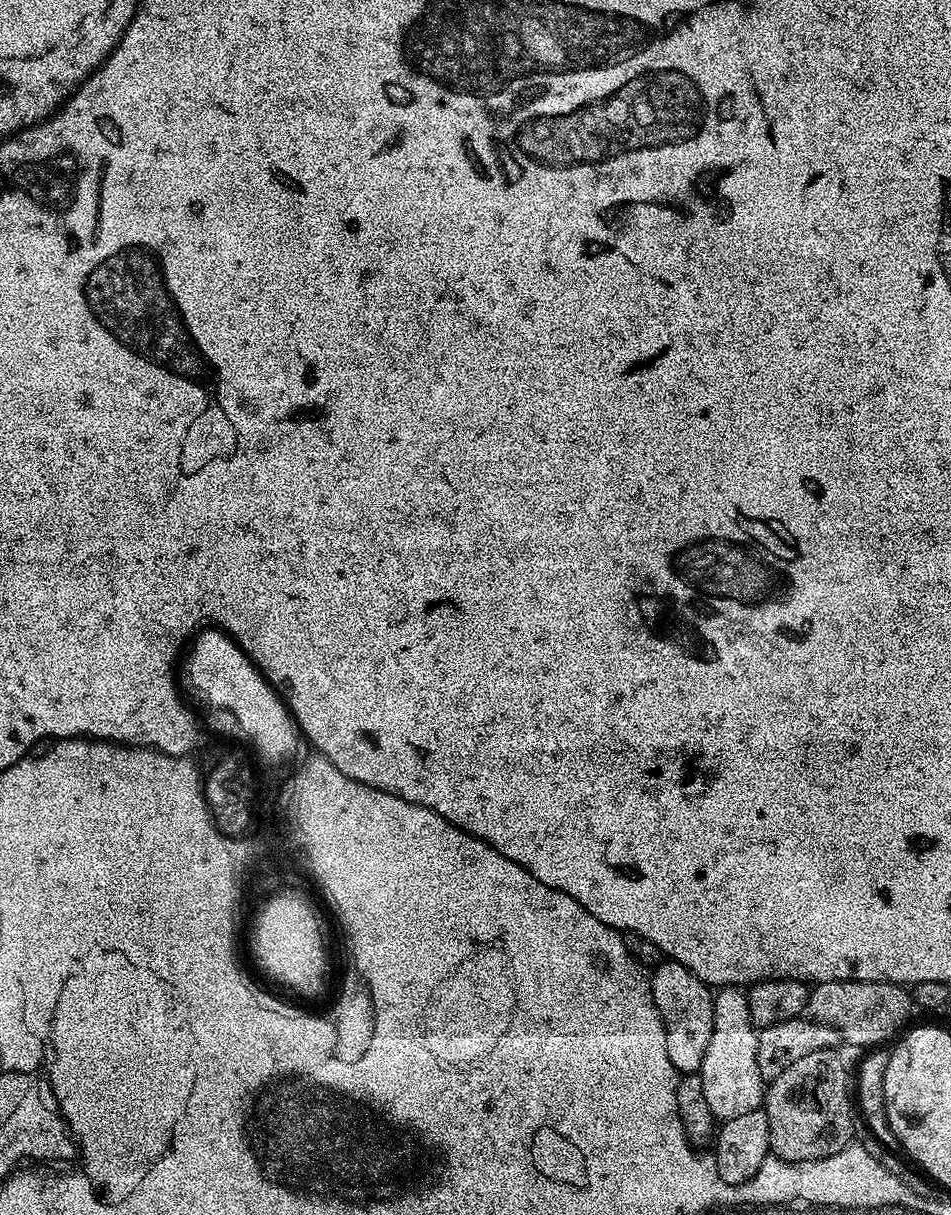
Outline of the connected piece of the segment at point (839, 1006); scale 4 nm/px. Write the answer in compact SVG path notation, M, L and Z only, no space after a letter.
M822 980L809 991L806 1012L811 1019L840 1031L841 1041L849 1040L868 1050L883 1045L880 1044L883 1040L891 1041L909 1023L914 1001L909 989L899 984L879 980Z

